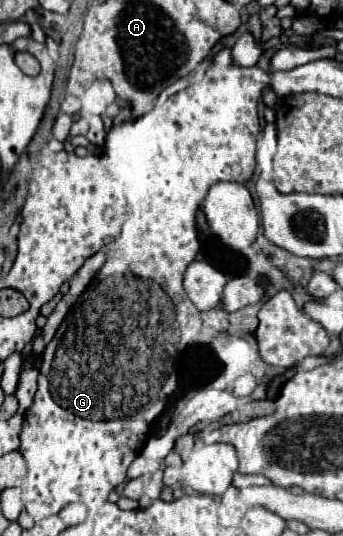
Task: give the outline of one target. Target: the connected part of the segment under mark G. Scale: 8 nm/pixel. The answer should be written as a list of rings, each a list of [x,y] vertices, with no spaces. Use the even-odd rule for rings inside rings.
[[[223,49],[211,63],[209,71],[205,73],[205,77],[201,81],[197,81],[195,85],[179,91],[167,105],[155,109],[155,115],[151,119],[151,113],[145,115],[143,119],[131,119],[123,125],[115,125],[105,141],[103,153],[99,155],[101,161],[105,163],[105,173],[109,173],[109,179],[115,177],[117,183],[123,189],[123,195],[127,197],[127,217],[124,222],[120,235],[115,241],[115,245],[119,249],[111,249],[109,251],[109,259],[105,263],[105,267],[95,275],[95,279],[91,281],[91,285],[85,289],[85,293],[77,299],[75,307],[71,309],[69,317],[71,319],[63,319],[63,323],[59,325],[55,337],[51,339],[51,343],[45,347],[43,355],[41,355],[41,363],[39,363],[39,389],[35,393],[33,405],[25,411],[23,415],[23,423],[21,423],[21,445],[19,451],[27,463],[27,477],[21,485],[21,501],[25,505],[25,511],[29,515],[33,515],[35,519],[43,519],[49,515],[59,513],[59,509],[63,509],[67,503],[85,503],[87,507],[93,507],[95,503],[101,505],[107,501],[107,495],[125,481],[127,477],[127,467],[131,465],[131,461],[137,457],[139,449],[145,445],[147,441],[147,433],[149,433],[149,425],[151,421],[165,409],[167,405],[167,397],[169,393],[159,393],[165,379],[161,379],[161,373],[165,369],[165,361],[161,361],[161,357],[149,357],[149,353],[169,345],[175,351],[183,351],[187,345],[193,343],[195,335],[201,331],[201,317],[197,307],[185,297],[183,291],[183,273],[189,265],[189,261],[195,261],[195,255],[199,253],[199,239],[197,239],[197,229],[195,229],[195,215],[197,209],[209,189],[209,185],[217,183],[217,181],[235,181],[235,183],[245,183],[253,177],[255,173],[255,154],[257,135],[261,132],[259,123],[259,115],[257,104],[262,97],[263,89],[269,85],[269,73],[265,73],[259,67],[235,67],[231,63],[231,53],[229,49]]]

